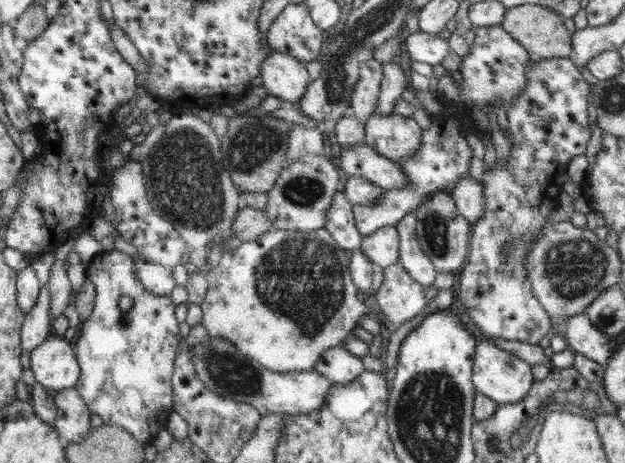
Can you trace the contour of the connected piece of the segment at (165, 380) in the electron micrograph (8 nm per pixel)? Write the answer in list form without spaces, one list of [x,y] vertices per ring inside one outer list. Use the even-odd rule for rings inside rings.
[[[115,249],[106,252],[102,251],[91,258],[87,267],[87,279],[91,280],[95,286],[95,305],[91,315],[83,322],[79,341],[76,342],[75,355],[81,371],[78,377],[78,383],[73,388],[78,391],[78,394],[84,399],[87,407],[91,409],[92,414],[98,415],[103,420],[103,424],[124,427],[138,442],[142,442],[146,445],[152,444],[158,432],[166,428],[167,419],[173,411],[172,375],[174,372],[175,357],[177,356],[176,351],[178,350],[181,338],[180,329],[178,328],[179,323],[176,319],[176,315],[174,315],[176,305],[172,303],[170,295],[158,296],[144,288],[143,282],[138,280],[137,274],[135,274],[133,257],[124,254],[124,252],[118,252],[118,250]],[[120,296],[130,296],[130,298],[134,300],[133,308],[126,313],[120,311],[120,307],[118,307]]]

